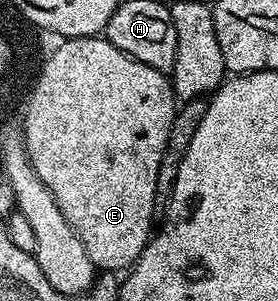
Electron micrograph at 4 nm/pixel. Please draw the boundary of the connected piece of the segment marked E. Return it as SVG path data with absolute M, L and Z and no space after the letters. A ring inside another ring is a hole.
M91 36L89 38L68 38L57 43L59 46L51 52L50 56L43 61L44 72L36 80L34 100L25 104L26 130L24 129L24 141L26 154L30 163L34 165L36 176L52 192L56 200L56 208L64 212L64 220L72 224L76 236L80 236L80 244L84 244L84 252L92 260L92 264L102 272L126 272L133 266L140 252L144 252L147 242L152 237L152 227L156 219L153 216L153 201L156 197L156 178L160 171L162 157L168 144L168 136L172 128L172 120L176 113L176 99L171 79L162 74L156 68L120 52L116 44L112 44L105 36Z

